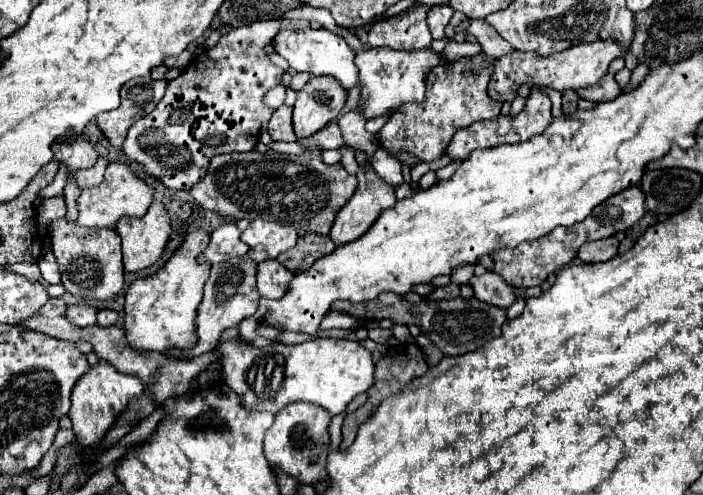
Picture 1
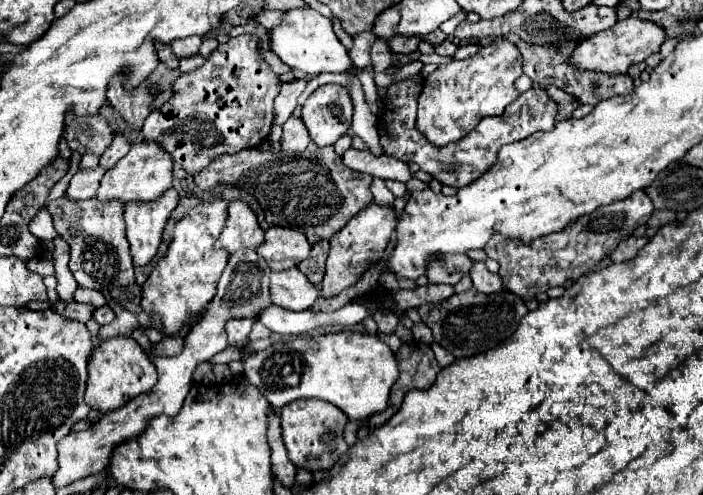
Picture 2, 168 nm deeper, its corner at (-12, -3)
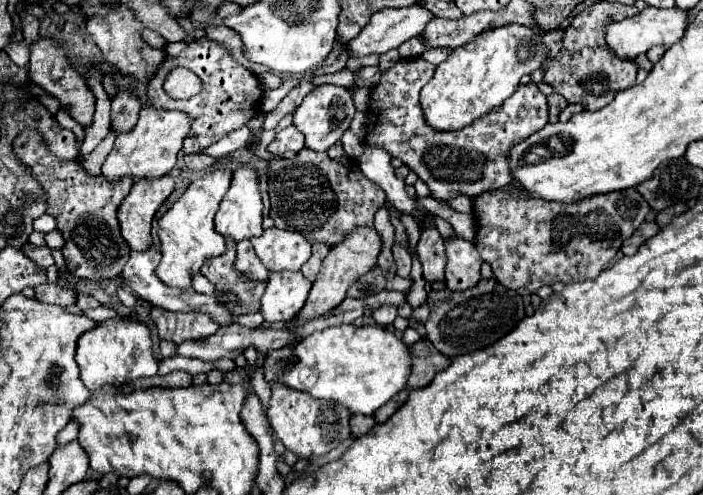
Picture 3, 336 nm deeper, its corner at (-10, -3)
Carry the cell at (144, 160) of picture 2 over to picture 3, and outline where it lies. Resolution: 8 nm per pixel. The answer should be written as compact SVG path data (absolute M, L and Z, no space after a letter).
M144 106L140 110L138 124L134 126L134 132L128 132L126 136L118 136L114 150L108 154L104 166L102 166L102 178L110 184L116 184L118 180L130 176L132 180L154 180L170 174L170 170L176 166L176 156L182 148L182 140L186 138L188 130L188 116L178 110L154 110Z

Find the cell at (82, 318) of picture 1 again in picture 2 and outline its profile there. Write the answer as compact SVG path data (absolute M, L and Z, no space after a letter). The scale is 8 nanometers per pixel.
M56 300L56 302L50 302L52 310L60 312L62 316L68 316L70 320L78 320L78 322L88 322L92 318L92 312L94 312L94 306L92 304L80 304L80 302L64 302L64 300Z

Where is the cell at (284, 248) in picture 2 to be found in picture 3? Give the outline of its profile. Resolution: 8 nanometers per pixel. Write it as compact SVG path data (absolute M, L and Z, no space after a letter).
M268 228L262 236L252 238L256 256L268 270L300 270L300 266L310 258L310 242L292 230Z

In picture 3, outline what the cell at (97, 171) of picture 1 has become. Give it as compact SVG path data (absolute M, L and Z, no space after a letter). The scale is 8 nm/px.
M116 94L112 98L112 114L110 114L110 130L118 136L124 132L132 132L134 124L138 122L140 102L132 94Z

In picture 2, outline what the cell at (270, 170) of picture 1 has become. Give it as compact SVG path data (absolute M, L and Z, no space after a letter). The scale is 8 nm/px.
M308 144L304 152L272 154L248 148L236 154L224 154L194 176L194 182L202 190L212 190L220 182L244 188L256 196L270 224L296 228L306 234L310 244L316 244L322 238L332 238L350 218L372 204L372 180L374 176L370 174L346 168L342 156L338 156L332 146L318 148L316 144Z

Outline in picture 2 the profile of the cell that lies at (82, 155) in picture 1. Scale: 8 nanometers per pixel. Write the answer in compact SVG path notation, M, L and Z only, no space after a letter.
M68 112L64 134L72 150L76 150L76 144L82 144L86 152L94 154L102 154L112 142L112 128L108 128L106 118L100 114L76 116L74 112Z

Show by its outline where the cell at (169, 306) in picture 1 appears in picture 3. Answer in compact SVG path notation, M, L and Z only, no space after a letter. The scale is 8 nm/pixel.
M216 170L206 174L204 178L192 182L182 198L160 218L158 222L158 238L162 260L156 268L156 276L166 284L180 290L192 288L192 276L200 272L202 264L208 258L220 256L226 250L226 240L214 232L214 214L220 208L222 198L228 192L232 174L226 170Z

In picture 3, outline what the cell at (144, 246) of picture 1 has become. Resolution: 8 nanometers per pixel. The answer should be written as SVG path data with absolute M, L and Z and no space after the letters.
M162 176L162 180L146 180L146 184L134 184L130 194L122 200L118 210L120 230L128 246L136 252L150 248L152 218L158 208L174 190L174 180Z

